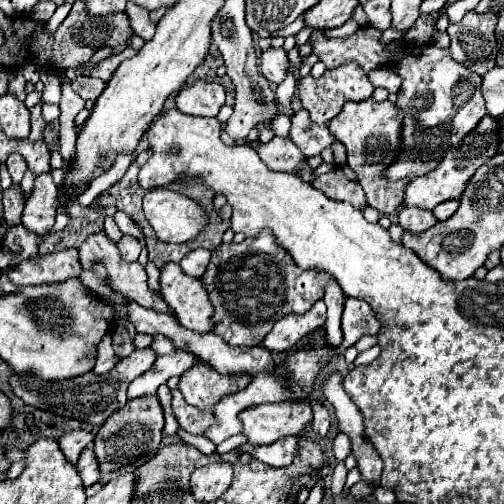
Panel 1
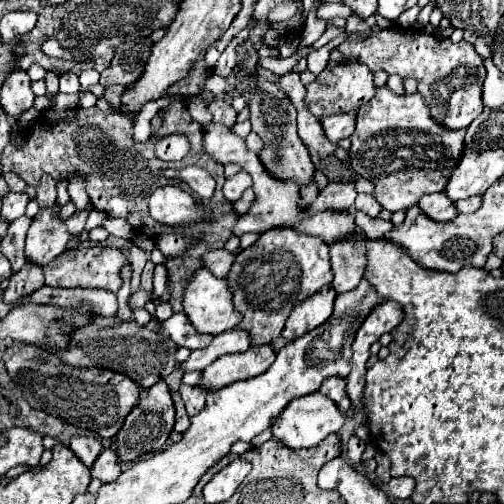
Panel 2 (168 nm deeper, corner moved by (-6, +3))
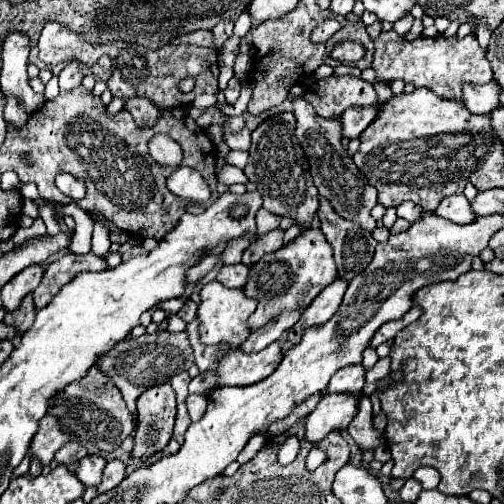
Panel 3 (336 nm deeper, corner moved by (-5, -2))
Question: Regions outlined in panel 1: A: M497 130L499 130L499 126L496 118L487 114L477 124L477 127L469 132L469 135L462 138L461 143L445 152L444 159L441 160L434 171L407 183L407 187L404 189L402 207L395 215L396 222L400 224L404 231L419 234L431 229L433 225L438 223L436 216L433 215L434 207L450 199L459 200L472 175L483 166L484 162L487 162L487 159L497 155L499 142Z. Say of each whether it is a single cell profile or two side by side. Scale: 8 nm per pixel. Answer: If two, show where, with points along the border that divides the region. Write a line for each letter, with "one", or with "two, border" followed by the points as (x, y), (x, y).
A: two, border (402, 207), (415, 206), (432, 210)

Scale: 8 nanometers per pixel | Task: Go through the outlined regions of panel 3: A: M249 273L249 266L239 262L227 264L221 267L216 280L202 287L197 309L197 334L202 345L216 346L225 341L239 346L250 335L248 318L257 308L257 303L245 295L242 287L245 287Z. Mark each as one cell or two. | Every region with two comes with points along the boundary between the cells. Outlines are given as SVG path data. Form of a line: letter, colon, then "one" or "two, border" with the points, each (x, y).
A: two, border (215, 280), (218, 280), (227, 287), (241, 288)

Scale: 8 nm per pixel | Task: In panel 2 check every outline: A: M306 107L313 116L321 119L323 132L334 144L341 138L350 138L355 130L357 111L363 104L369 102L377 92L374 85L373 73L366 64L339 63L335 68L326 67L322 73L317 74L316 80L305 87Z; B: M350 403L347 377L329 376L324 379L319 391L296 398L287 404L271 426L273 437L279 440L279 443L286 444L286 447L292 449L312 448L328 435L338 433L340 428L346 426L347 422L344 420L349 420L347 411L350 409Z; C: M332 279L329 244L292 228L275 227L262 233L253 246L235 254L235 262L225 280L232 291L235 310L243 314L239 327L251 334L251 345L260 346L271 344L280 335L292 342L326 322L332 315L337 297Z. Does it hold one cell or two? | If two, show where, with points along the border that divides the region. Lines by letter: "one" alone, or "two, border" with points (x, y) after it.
A: two, border (356, 112), (346, 111), (324, 115), (320, 118)
B: two, border (318, 391), (325, 394), (341, 411), (346, 413)
C: two, border (330, 282), (315, 294), (299, 303), (289, 313), (281, 334)

